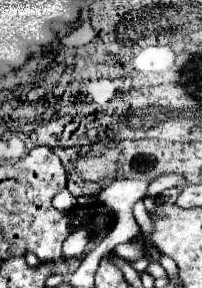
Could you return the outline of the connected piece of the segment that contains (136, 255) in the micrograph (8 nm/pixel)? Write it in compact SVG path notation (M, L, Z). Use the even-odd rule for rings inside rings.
M134 242L118 244L118 246L114 248L114 252L116 252L120 258L128 260L128 262L136 262L136 260L140 260L140 258L144 256L144 248L142 248L140 244L134 244Z

